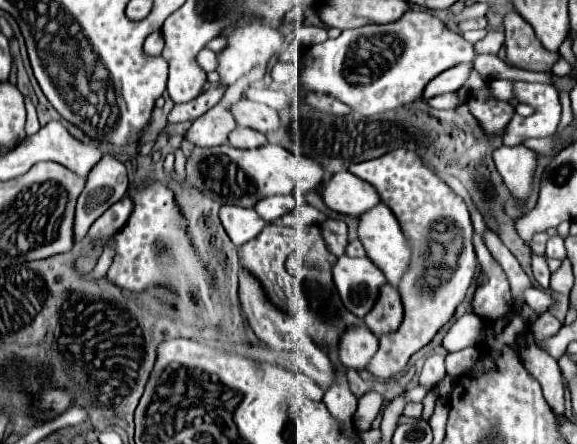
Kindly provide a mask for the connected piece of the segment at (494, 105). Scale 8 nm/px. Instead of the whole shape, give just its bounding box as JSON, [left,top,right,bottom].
[466,88,516,136]

